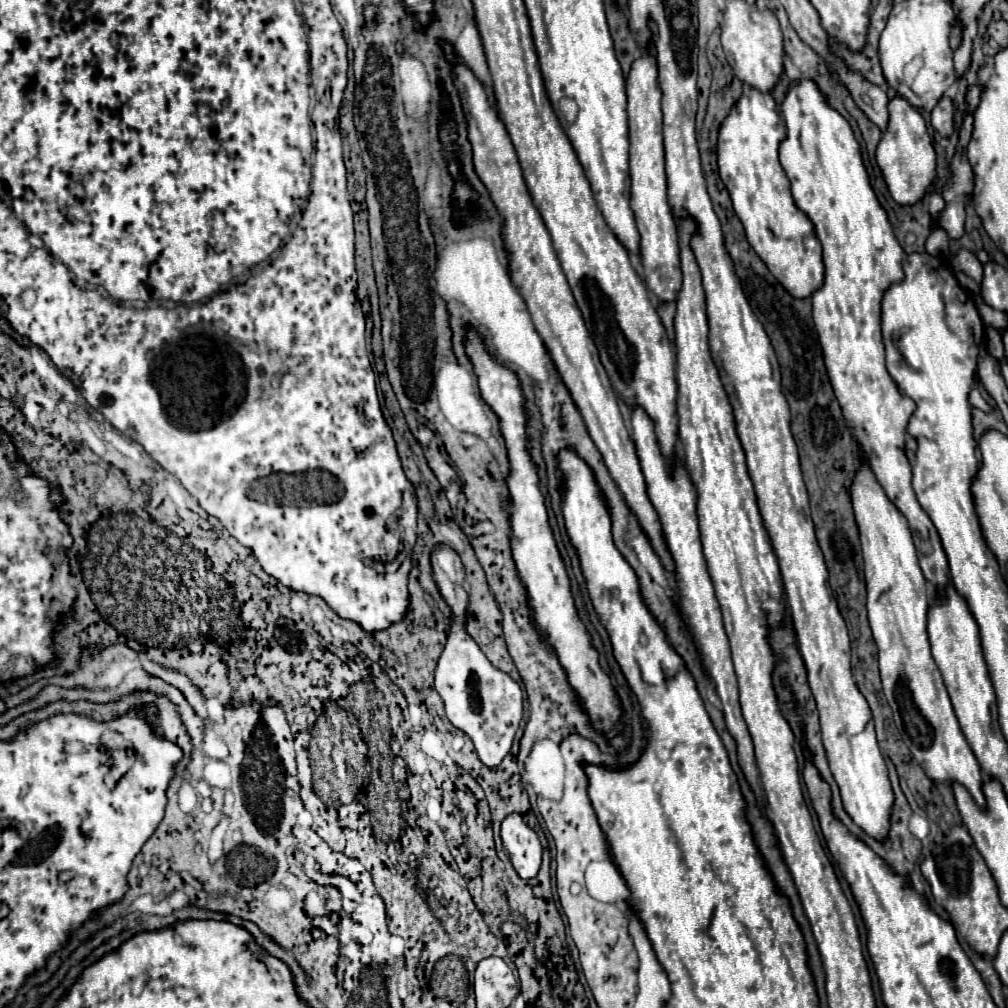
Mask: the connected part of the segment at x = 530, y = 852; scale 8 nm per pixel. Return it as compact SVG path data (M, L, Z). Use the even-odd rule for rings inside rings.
M518 812L502 820L500 838L518 876L524 880L534 878L542 864L542 844L538 834L524 822Z

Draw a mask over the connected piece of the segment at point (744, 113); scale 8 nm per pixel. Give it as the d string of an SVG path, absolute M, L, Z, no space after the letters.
M746 88L740 96L740 100L732 106L730 114L726 120L720 124L718 130L718 144L716 144L716 154L718 154L718 172L720 178L730 192L734 212L738 214L744 230L748 244L754 248L754 252L762 258L762 262L770 268L770 272L780 280L780 284L798 298L808 298L818 286L822 286L824 280L824 262L822 262L822 246L820 240L814 232L814 224L810 218L798 210L798 206L792 200L790 194L790 182L786 178L786 172L782 170L778 162L778 144L782 142L782 136L786 134L784 122L778 114L778 110L772 110L764 102L764 94L756 88Z

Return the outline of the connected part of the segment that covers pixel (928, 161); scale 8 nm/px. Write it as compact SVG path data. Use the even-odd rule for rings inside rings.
M894 96L888 102L888 114L890 114L890 122L888 122L888 130L884 132L878 144L876 162L884 174L892 198L898 204L906 206L918 202L926 194L932 180L936 178L936 152L926 132L924 118L918 114L914 106L908 104L908 100L904 100L902 96Z

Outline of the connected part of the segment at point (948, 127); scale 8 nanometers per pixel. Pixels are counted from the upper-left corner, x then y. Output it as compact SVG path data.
M942 98L936 108L932 110L932 120L930 120L932 128L940 134L940 136L950 136L952 134L952 124L954 124L954 104L950 98Z

